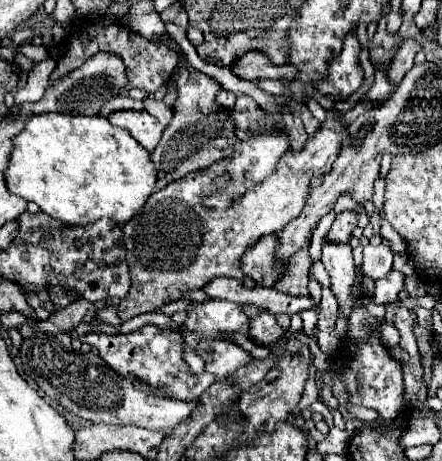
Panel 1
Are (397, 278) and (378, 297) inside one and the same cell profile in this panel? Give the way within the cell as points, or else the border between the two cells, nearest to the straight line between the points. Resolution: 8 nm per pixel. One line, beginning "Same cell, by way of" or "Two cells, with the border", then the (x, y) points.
Same cell, by way of (389, 286)

